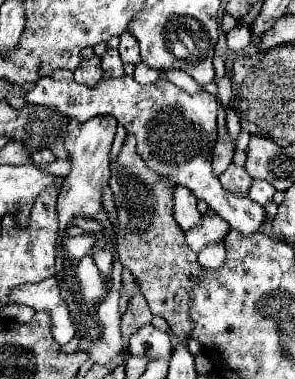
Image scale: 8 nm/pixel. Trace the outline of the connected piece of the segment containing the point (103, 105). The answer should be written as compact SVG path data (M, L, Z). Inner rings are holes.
M44 76L32 90L24 94L24 100L30 104L52 106L66 118L76 118L80 122L90 120L92 116L114 116L118 124L126 128L126 132L136 136L138 152L150 168L172 178L178 186L190 188L198 200L204 200L212 210L216 210L220 218L230 224L232 230L240 232L242 236L258 232L266 218L264 206L246 196L236 196L224 190L220 180L212 174L210 156L216 144L218 102L210 92L186 94L168 80L142 86L132 76L102 78L92 88L78 84L76 80L54 80Z

